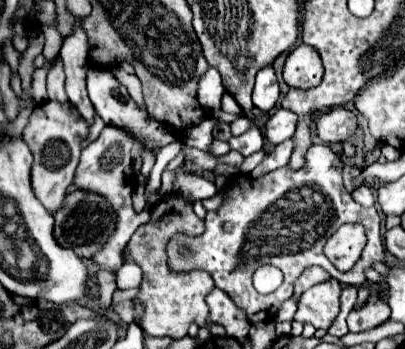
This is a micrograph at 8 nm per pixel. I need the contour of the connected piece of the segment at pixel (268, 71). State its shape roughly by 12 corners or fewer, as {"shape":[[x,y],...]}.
{"shape":[[260,68],[254,84],[254,106],[268,112],[276,106],[274,68]]}

